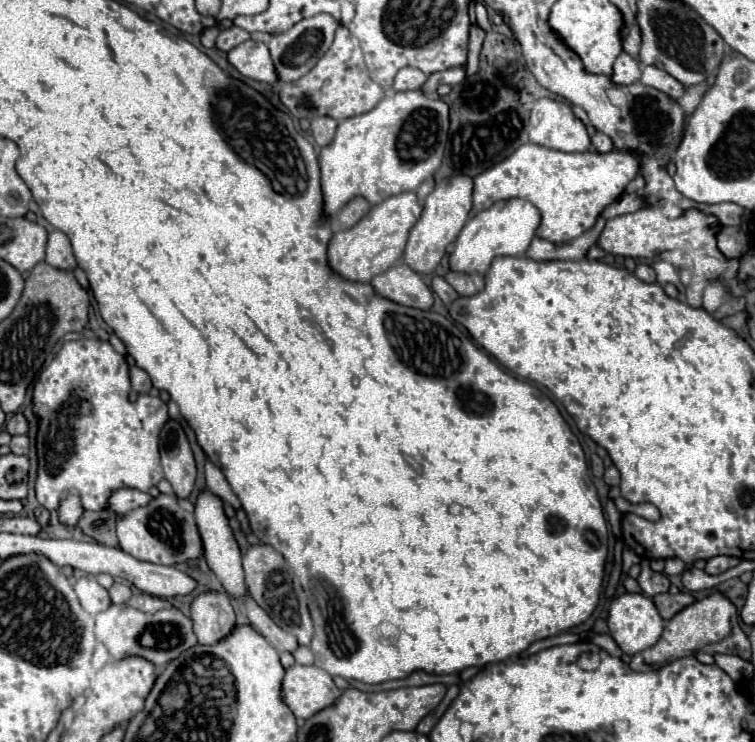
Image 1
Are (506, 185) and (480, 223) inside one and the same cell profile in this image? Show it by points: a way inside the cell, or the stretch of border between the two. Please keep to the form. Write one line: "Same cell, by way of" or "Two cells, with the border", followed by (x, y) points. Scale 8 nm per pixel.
Two cells, with the border (470, 217), (473, 217), (477, 212), (490, 208), (501, 200), (511, 198), (528, 200), (538, 209)

